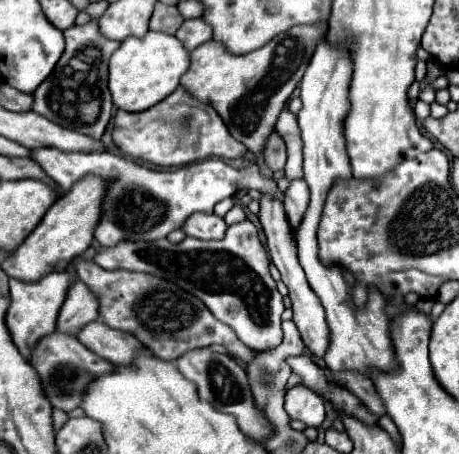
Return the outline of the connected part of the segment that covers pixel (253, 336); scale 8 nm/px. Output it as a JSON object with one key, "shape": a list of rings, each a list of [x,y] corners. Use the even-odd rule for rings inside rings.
{"shape":[[[248,219],[230,225],[224,239],[218,241],[186,237],[182,243],[156,239],[154,243],[126,241],[118,243],[118,247],[100,245],[94,261],[104,269],[128,269],[160,277],[166,275],[166,279],[174,281],[178,287],[202,299],[212,315],[230,325],[238,339],[254,351],[272,349],[282,341],[280,315],[284,311],[284,301],[270,275],[270,259],[258,239],[258,229]]]}

